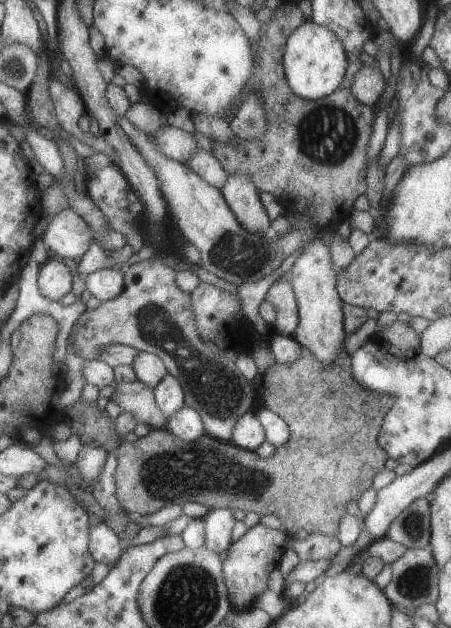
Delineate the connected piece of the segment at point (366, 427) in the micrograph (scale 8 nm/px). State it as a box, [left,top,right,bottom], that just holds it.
[113,348,393,612]

